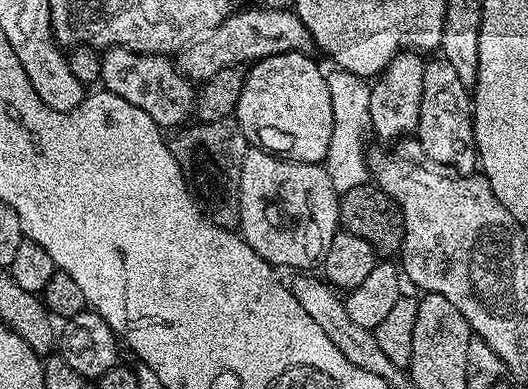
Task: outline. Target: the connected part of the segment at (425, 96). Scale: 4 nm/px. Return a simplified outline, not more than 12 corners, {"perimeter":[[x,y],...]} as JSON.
{"perimeter":[[453,64],[425,65],[417,137],[429,160],[476,173],[473,98]]}

